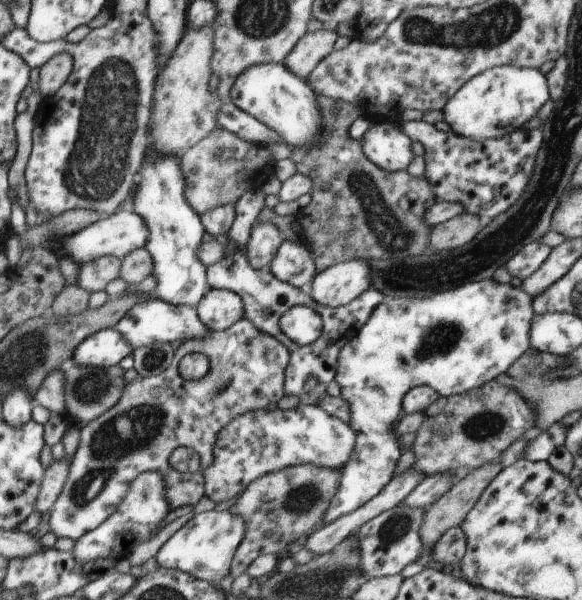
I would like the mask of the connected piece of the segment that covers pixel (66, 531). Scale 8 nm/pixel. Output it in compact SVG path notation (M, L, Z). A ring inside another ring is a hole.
M245 317L228 329L209 331L206 337L186 339L174 351L170 367L160 375L136 379L126 383L122 397L106 413L83 425L78 449L73 455L66 483L51 507L48 525L56 537L80 539L86 533L102 525L120 505L128 487L140 473L158 471L164 479L164 497L168 499L170 511L195 505L204 497L205 483L202 471L213 461L216 436L224 425L243 413L265 409L277 403L284 395L285 371L290 353L272 335L261 332ZM191 353L208 355L210 371L198 381L186 381L180 377L180 359Z

